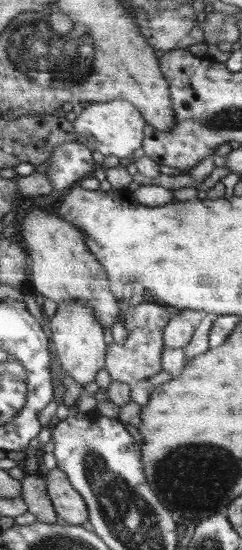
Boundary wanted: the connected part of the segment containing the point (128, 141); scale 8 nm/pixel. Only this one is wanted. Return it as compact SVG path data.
M125 100L84 104L81 115L73 122L76 140L79 143L91 147L104 156L115 155L118 158L127 157L142 146L146 124L140 111L131 102Z

